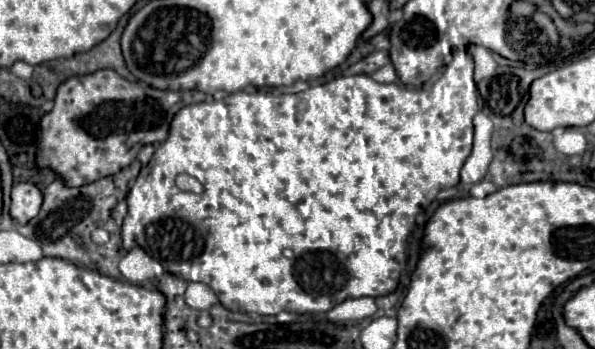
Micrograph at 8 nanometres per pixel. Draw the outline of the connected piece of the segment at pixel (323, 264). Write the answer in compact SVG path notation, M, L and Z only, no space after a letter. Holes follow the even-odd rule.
M458 53L454 55L452 63L446 67L444 75L432 85L432 89L428 91L422 91L422 89L406 89L402 85L384 85L384 83L378 83L374 81L370 75L350 75L350 77L336 77L332 81L321 85L314 85L314 87L308 87L306 91L300 91L300 93L284 93L284 95L272 95L272 93L244 93L244 91L238 91L238 93L232 93L228 97L224 97L222 101L204 101L204 103L194 103L194 105L186 105L184 109L180 109L180 113L176 113L176 117L172 119L172 125L170 125L170 135L164 143L160 143L156 147L154 157L150 160L146 167L143 167L134 181L134 185L130 187L128 195L126 195L126 203L128 203L128 213L124 217L124 223L122 223L122 245L124 249L132 249L132 247L142 247L152 259L160 261L160 265L164 265L164 269L168 273L174 273L174 275L182 275L186 281L200 281L200 283L206 283L214 293L216 297L220 299L220 303L230 309L230 311L244 311L244 313L258 313L258 315L278 315L280 311L290 311L290 313L320 313L320 311L328 311L332 309L334 305L338 305L340 301L348 299L348 297L382 297L382 295L388 295L396 289L398 285L398 279L400 279L400 271L406 267L406 239L414 227L414 219L416 215L428 207L436 195L442 191L442 189L450 189L450 187L456 187L458 181L460 181L460 169L468 157L468 153L472 151L472 119L474 115L478 113L478 89L476 89L476 83L472 79L472 71L474 71L474 61L468 53ZM178 173L188 173L196 179L202 181L204 185L204 193L196 195L196 193L186 193L186 191L180 191L176 185L174 185L174 179ZM296 245L300 245L300 255L295 254Z

